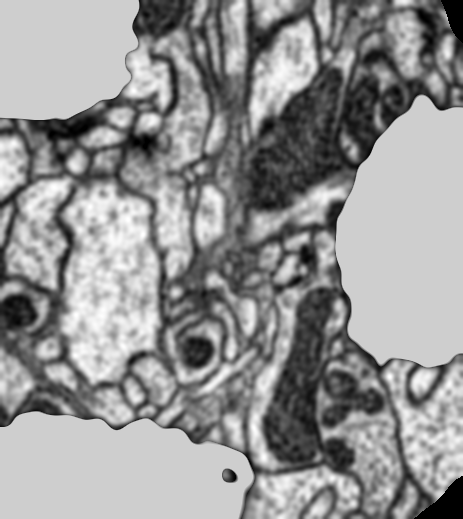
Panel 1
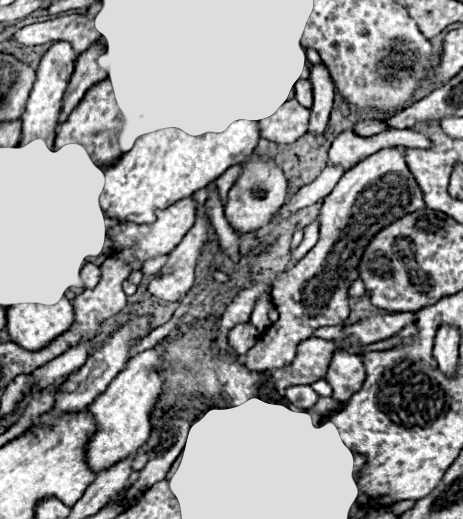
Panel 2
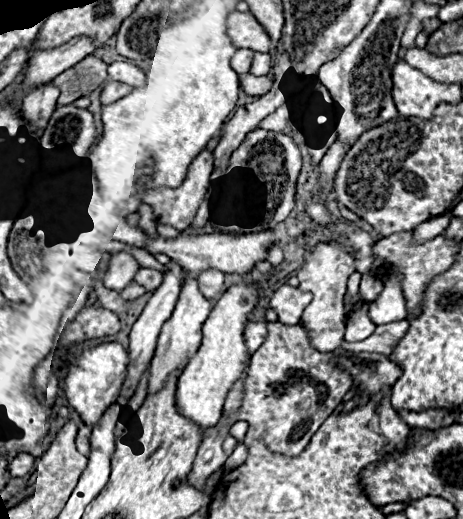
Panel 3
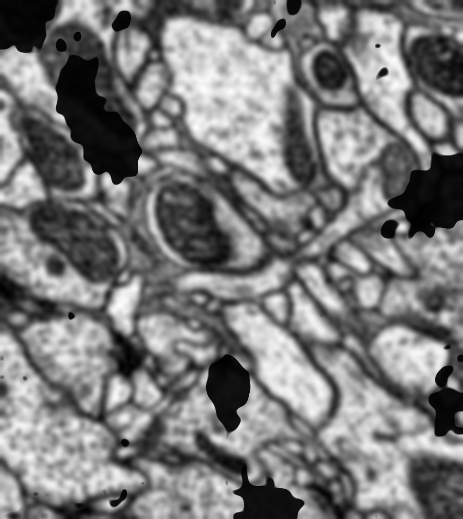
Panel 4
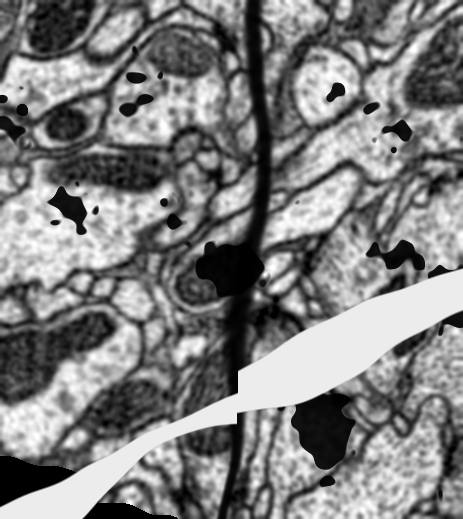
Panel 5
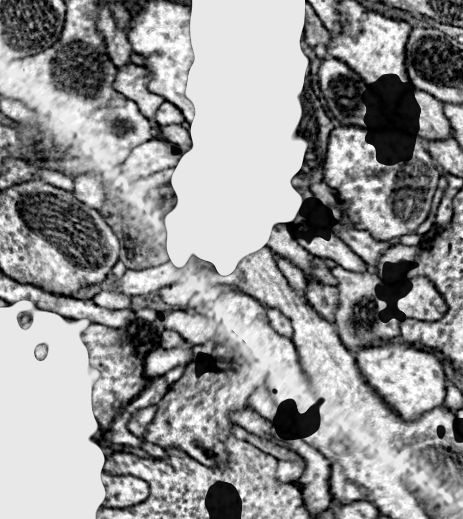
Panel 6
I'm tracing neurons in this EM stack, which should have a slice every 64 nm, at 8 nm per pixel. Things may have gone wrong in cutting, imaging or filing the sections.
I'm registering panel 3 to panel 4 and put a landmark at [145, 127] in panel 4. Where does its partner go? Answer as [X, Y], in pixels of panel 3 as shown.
[277, 71]

